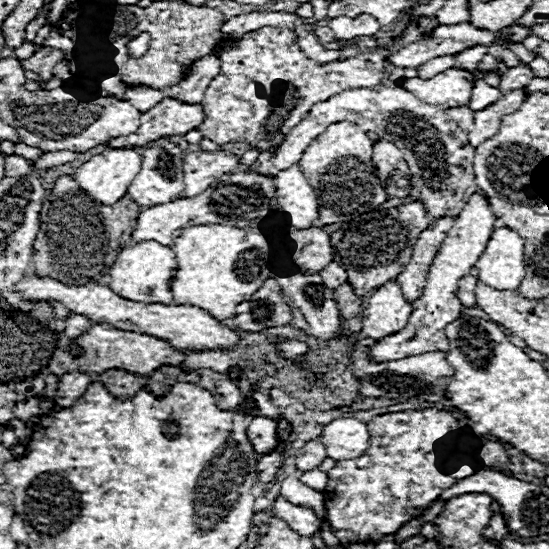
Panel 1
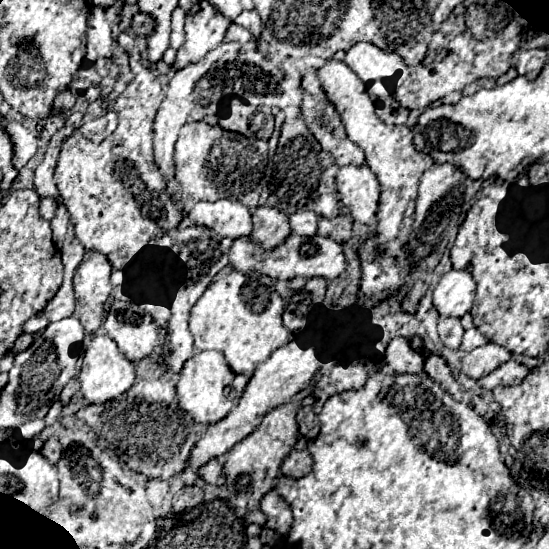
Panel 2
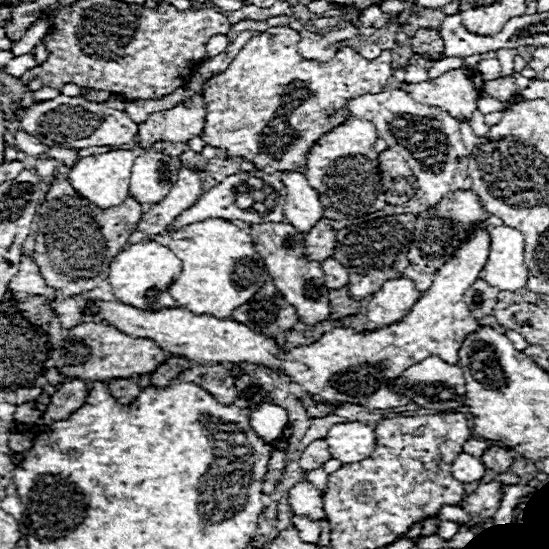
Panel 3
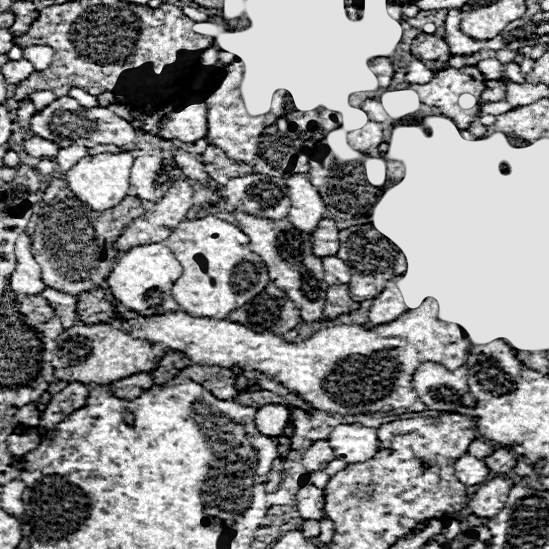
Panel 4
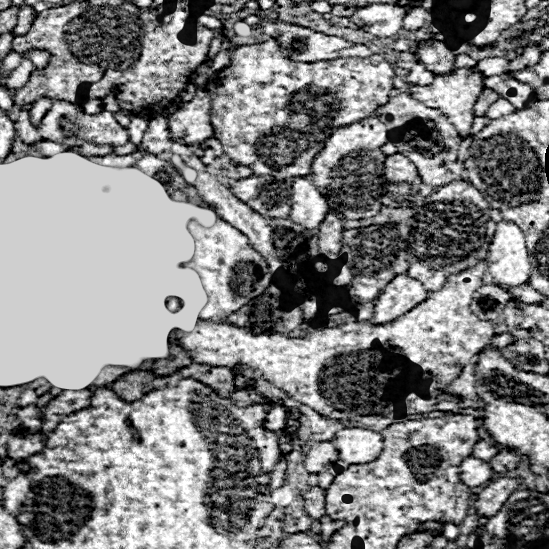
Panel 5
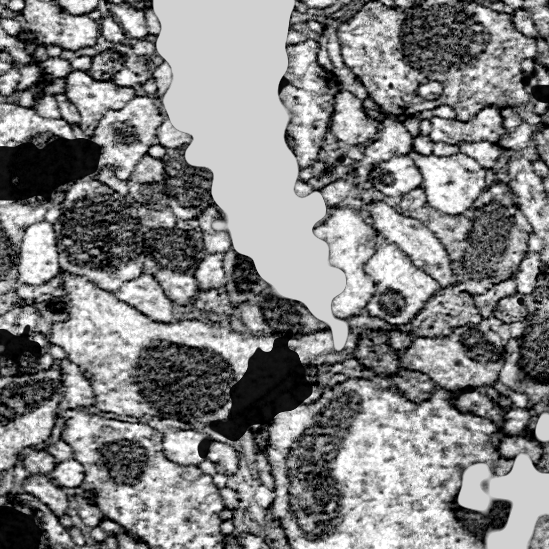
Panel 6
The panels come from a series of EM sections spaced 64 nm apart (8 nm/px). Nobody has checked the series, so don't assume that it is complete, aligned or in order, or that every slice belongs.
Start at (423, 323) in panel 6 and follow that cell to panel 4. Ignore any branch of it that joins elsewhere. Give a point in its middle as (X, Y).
(93, 308)

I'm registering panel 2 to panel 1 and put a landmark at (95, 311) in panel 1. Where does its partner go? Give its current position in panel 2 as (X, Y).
(217, 448)

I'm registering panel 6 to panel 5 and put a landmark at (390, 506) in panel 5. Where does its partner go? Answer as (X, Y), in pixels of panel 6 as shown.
(158, 506)

